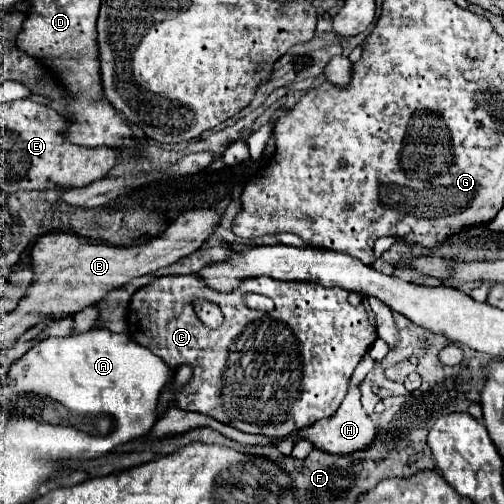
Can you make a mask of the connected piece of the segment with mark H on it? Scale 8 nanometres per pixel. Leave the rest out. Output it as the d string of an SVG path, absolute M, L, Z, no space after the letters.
M359 387L349 389L349 393L345 395L341 407L337 409L337 413L333 417L323 419L323 421L315 421L313 425L301 429L297 433L297 439L307 439L315 449L321 449L321 451L331 453L331 455L351 455L355 451L371 447L373 441L377 439L379 425L373 419L369 419L369 415L363 411L359 397L361 397Z

